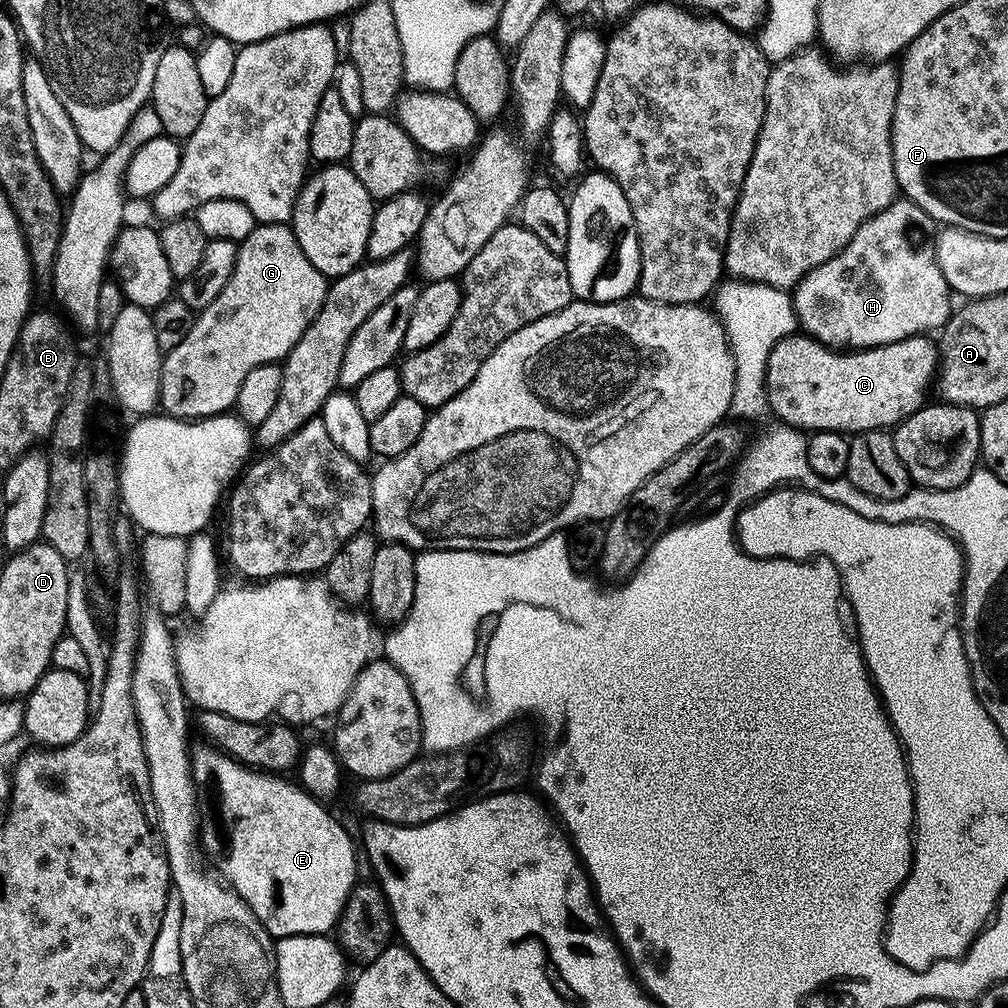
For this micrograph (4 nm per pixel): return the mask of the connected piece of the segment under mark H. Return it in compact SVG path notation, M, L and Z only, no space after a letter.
M897 198L869 216L840 252L807 272L791 293L799 331L833 350L863 350L893 344L907 336L928 334L931 328L943 329L954 311L953 293L936 264L933 249L915 248L907 236L911 228L929 227L929 224L926 213L907 198Z

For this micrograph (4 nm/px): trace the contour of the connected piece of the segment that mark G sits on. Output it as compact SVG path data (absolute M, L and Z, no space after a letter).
M257 223L251 234L239 241L236 265L230 274L230 282L222 286L222 294L202 309L186 338L163 357L159 407L174 419L189 422L227 413L236 403L242 378L246 378L254 366L274 364L290 354L291 348L322 309L329 285L310 258L302 254L302 246L298 246L298 238L288 224Z

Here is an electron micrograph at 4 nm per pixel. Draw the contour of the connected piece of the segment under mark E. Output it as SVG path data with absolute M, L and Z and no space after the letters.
M212 750L209 756L204 752L197 756L195 753L194 760L197 765L208 760L204 776L216 791L212 828L218 835L224 836L223 879L227 887L241 897L269 937L331 933L358 880L356 852L352 849L352 840L348 837L347 830L324 809L327 807L323 803L313 799L299 783L292 781L291 784L290 781L283 780L280 777L283 775L253 770L219 750Z

